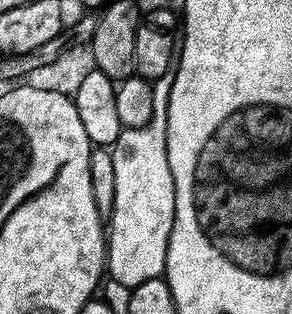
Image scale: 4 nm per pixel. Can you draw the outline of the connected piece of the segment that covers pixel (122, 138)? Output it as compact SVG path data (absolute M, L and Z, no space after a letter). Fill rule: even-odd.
M173 71L165 72L158 80L153 81L154 85L154 116L144 126L136 126L135 128L122 128L119 137L116 138L112 145L112 166L116 170L116 198L114 199L114 208L108 214L108 243L106 246L106 272L119 284L123 290L129 290L140 286L140 282L148 282L149 280L159 279L165 273L166 259L168 258L168 238L172 234L172 222L176 214L176 190L172 182L172 169L168 167L168 146L166 139L168 138L168 122L166 121L166 107L168 106L168 98L172 90L172 82L174 81Z

